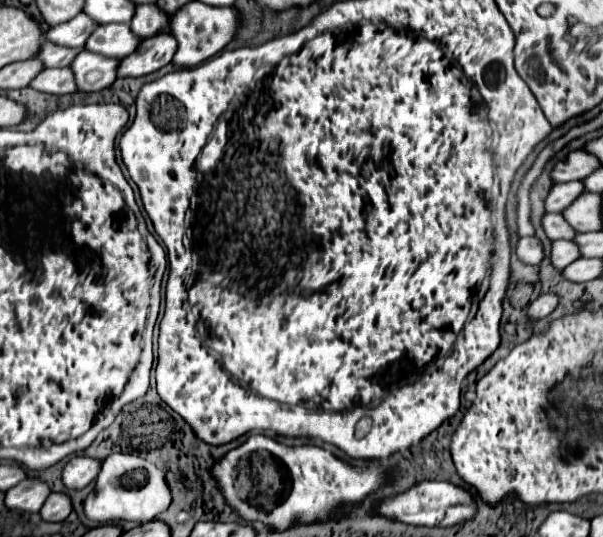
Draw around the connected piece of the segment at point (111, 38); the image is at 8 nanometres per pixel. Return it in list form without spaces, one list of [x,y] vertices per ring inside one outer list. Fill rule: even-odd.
[[[109,23],[109,25],[99,25],[93,35],[89,35],[85,49],[101,55],[109,55],[113,59],[121,59],[129,53],[135,51],[139,45],[141,37],[133,35],[127,23]]]

